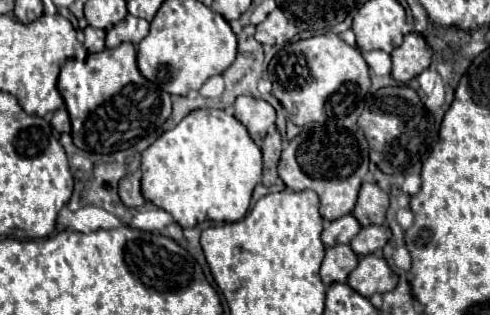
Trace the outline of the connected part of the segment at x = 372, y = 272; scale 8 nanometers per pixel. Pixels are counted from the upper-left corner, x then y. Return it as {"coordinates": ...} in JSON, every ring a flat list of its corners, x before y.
{"coordinates":[[367,254,359,260,359,264,351,272,347,284,361,296,369,298,375,292,385,294,385,292,393,290,397,286,397,274,389,268,389,264,383,258,379,258,375,254]]}

